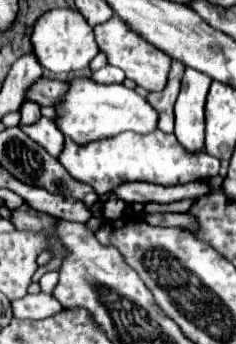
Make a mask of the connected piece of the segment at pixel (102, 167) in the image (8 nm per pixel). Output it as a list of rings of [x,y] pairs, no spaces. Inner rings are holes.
[[[132,131],[120,133],[112,139],[102,139],[90,145],[76,145],[66,139],[66,147],[58,159],[64,169],[78,181],[94,187],[98,195],[114,189],[124,181],[148,181],[156,185],[180,185],[198,179],[210,179],[218,175],[220,161],[218,157],[210,157],[206,151],[190,153],[182,149],[174,135],[166,135],[162,131],[152,131],[148,135],[138,135]],[[164,181],[164,183],[162,183]]]

